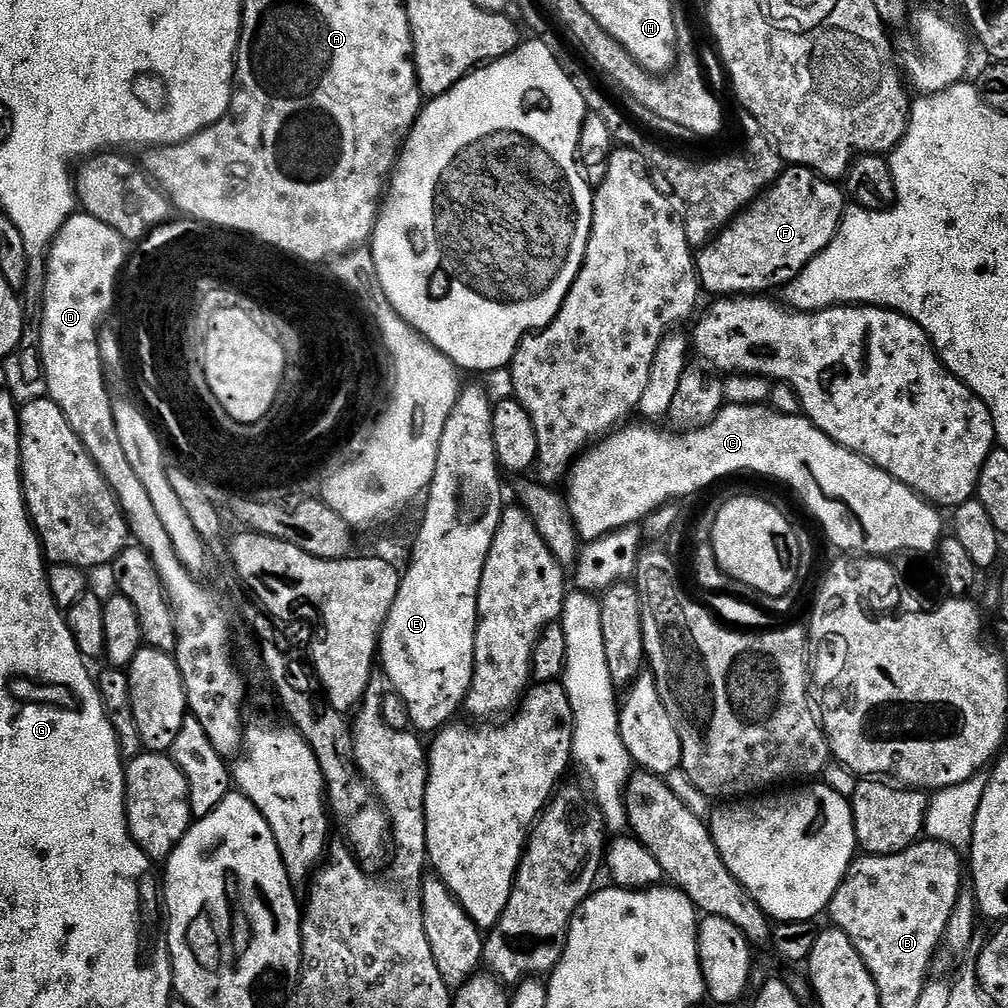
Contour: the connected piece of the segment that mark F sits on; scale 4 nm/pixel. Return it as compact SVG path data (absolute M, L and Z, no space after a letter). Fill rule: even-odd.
M799 166L785 167L784 171L780 173L780 177L772 183L771 188L764 193L763 196L757 198L753 204L747 205L744 211L740 213L723 232L719 233L715 238L707 241L703 245L704 248L699 249L698 255L695 257L696 274L700 277L700 287L705 293L713 292L713 297L716 298L735 298L738 296L755 296L757 294L768 294L775 284L779 286L786 286L790 281L795 280L796 276L804 267L814 259L818 254L822 254L822 250L826 250L826 246L830 246L830 242L834 238L834 234L840 229L840 223L844 221L844 214L846 211L846 192L839 183L824 179L811 168L801 168Z

